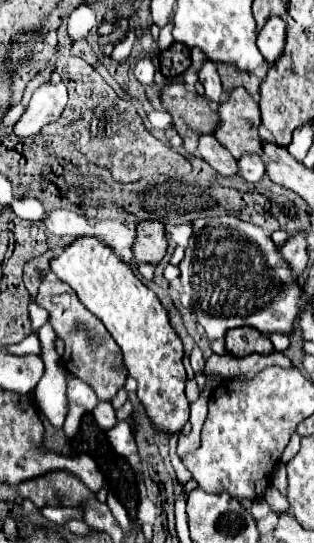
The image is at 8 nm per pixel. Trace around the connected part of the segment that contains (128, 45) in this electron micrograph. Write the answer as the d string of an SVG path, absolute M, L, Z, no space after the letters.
M136 25L133 29L131 29L126 39L114 47L111 56L117 62L122 62L124 59L126 59L130 55L133 44L136 40L137 27L138 26Z

